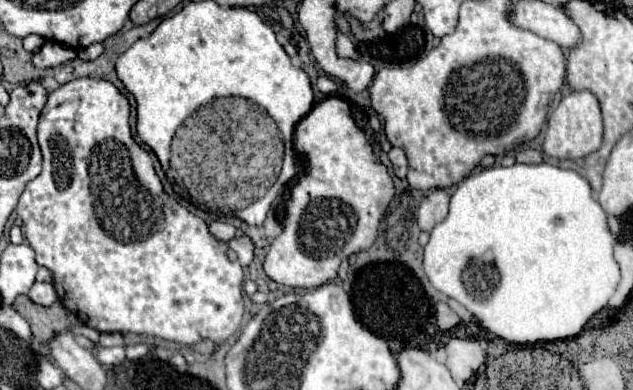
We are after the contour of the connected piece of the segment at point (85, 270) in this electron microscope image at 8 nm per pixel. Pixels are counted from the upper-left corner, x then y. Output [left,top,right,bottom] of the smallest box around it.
[17,77,253,345]

